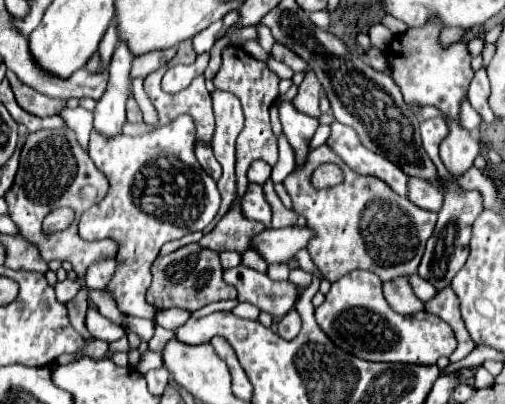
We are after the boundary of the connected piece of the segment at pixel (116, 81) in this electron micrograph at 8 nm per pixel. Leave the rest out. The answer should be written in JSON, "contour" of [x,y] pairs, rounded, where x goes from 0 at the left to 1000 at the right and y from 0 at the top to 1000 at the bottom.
{"contour":[[[236,106],[216,161],[216,210],[208,235],[192,250],[184,304],[192,329],[200,329],[212,344],[240,334],[240,319],[248,309],[248,250],[259,225],[259,151],[263,136],[251,126],[251,111]]]}

